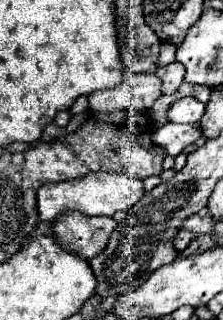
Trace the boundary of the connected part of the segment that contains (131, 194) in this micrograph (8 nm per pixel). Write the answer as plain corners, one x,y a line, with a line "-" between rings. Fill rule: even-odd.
89,173
79,179
47,183
37,191
39,221
51,223
55,217
67,211
79,211
83,215
107,215
117,211
129,211
143,197
143,181
123,173

